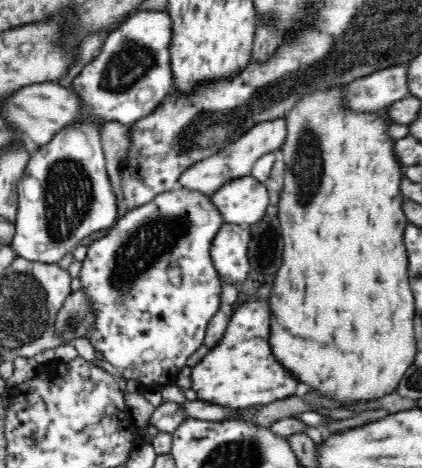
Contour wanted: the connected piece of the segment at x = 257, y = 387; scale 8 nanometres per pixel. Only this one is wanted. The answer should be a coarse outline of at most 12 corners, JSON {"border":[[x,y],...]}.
{"border":[[268,299],[234,307],[192,368],[202,401],[283,400],[297,380],[273,358]]}

